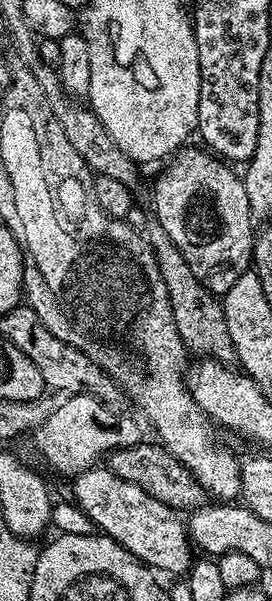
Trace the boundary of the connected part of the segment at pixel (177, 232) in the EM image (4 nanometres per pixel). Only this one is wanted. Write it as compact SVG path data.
M192 146L175 152L167 160L168 168L157 177L152 187L154 218L166 229L198 281L215 296L223 297L252 261L252 206L246 201L243 178L212 151Z

